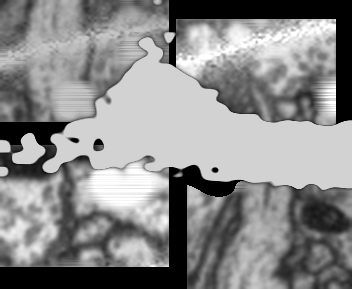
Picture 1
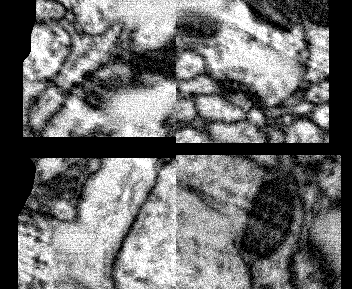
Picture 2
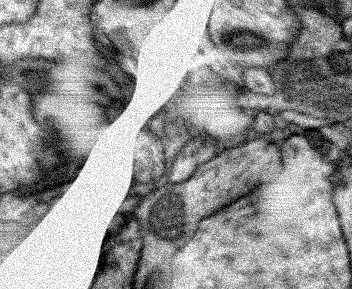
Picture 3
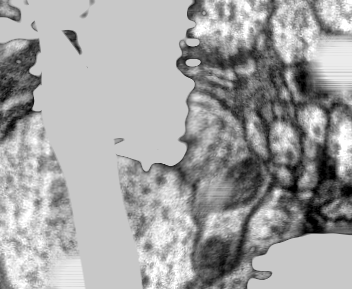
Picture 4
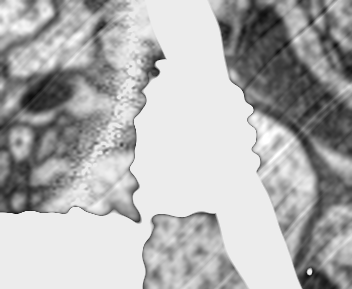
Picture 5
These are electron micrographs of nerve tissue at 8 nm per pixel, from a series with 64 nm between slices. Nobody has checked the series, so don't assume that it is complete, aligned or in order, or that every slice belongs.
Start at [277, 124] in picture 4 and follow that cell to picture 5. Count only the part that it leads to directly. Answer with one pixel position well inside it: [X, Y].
[56, 170]

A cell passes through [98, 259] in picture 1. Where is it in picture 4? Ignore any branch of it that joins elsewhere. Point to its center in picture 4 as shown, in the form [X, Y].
[313, 121]

